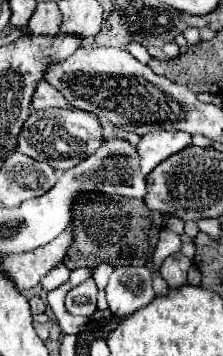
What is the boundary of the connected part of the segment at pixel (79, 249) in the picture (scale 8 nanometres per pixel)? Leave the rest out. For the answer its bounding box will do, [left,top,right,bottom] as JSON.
[63,194,165,270]

